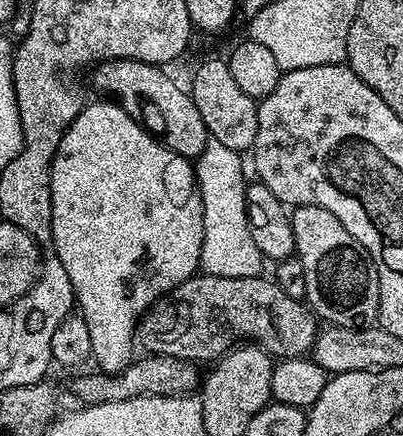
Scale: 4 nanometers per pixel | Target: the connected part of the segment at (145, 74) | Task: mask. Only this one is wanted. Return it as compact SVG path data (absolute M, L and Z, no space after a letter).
M104 60L94 69L91 80L99 92L104 92L104 97L110 98L114 103L120 104L127 113L142 124L156 140L161 140L169 150L173 150L178 156L183 156L189 161L194 161L203 153L208 142L207 127L201 118L201 110L193 102L190 91L183 88L160 65L146 64L140 60Z

